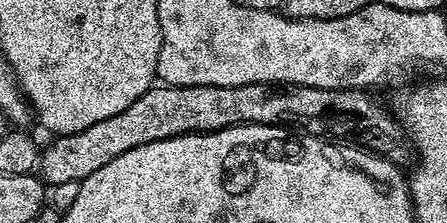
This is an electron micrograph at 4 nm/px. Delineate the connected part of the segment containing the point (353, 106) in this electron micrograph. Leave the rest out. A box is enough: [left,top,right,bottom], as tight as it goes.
[38,83,410,187]

